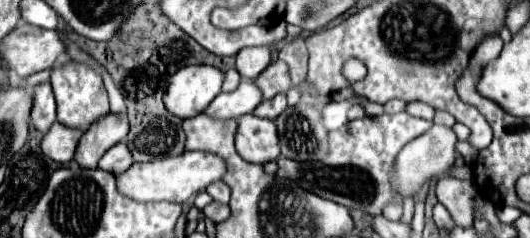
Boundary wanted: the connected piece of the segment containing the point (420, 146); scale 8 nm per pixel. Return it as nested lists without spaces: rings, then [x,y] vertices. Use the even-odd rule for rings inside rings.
[[[433,123],[429,131],[425,131],[423,135],[419,135],[419,139],[413,139],[411,143],[407,143],[401,149],[401,153],[397,157],[397,173],[393,175],[393,187],[401,195],[401,199],[405,199],[407,195],[417,197],[421,193],[421,187],[425,185],[425,181],[429,181],[441,173],[445,175],[453,167],[455,143],[457,143],[457,135],[453,133],[451,127]]]

